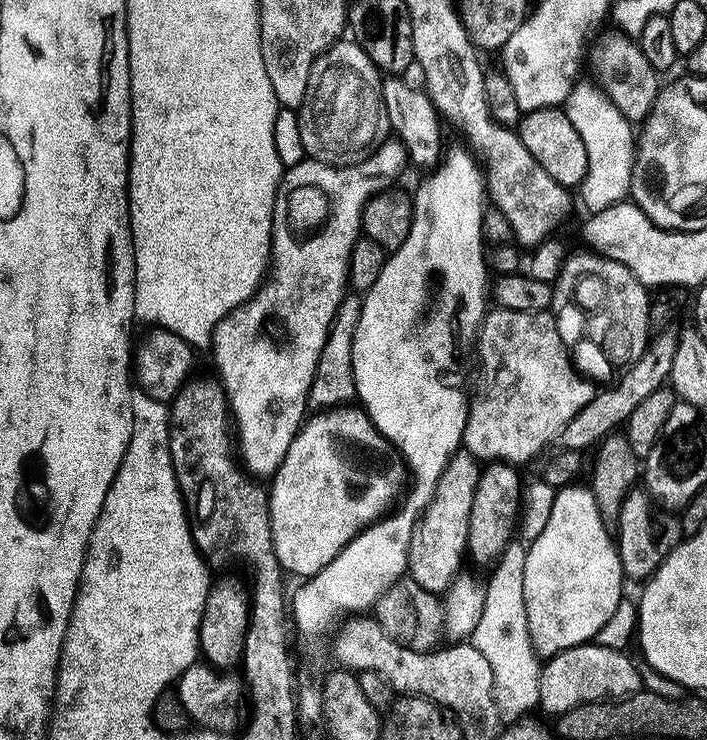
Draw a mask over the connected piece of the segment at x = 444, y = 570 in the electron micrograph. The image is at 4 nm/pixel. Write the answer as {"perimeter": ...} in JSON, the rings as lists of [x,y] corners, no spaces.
{"perimeter":[[[467,450],[457,452],[438,482],[432,505],[425,510],[420,523],[416,525],[414,538],[410,542],[408,576],[420,584],[423,590],[437,594],[447,593],[461,575],[460,568],[468,554],[470,515],[474,510],[474,494],[478,490],[481,471],[481,461],[475,456],[471,456]]]}

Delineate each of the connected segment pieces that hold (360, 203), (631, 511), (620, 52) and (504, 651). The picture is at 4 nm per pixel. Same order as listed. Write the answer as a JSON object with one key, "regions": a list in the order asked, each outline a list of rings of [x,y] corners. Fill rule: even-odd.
{"regions":[[[[389,139],[387,144],[381,144],[368,159],[360,164],[352,164],[348,168],[334,168],[330,164],[323,164],[317,160],[305,158],[300,164],[289,167],[285,171],[284,177],[280,179],[280,189],[274,202],[274,226],[272,227],[272,263],[270,265],[270,275],[260,285],[260,291],[250,302],[246,302],[238,310],[229,314],[218,326],[214,337],[214,349],[216,348],[216,368],[219,379],[224,385],[224,391],[228,393],[228,407],[234,421],[234,432],[238,437],[238,456],[242,461],[243,467],[251,475],[257,478],[275,477],[277,470],[286,462],[286,454],[290,454],[290,446],[294,446],[294,438],[299,434],[310,409],[308,399],[310,390],[314,382],[314,374],[318,370],[318,362],[322,358],[322,346],[326,346],[326,338],[330,338],[330,330],[334,326],[334,318],[342,306],[344,297],[349,295],[349,272],[351,270],[352,252],[356,243],[362,239],[362,229],[364,227],[364,211],[374,196],[380,192],[389,191],[392,184],[400,176],[400,171],[410,164],[408,151],[399,139]]],[[[637,490],[626,498],[622,506],[618,531],[620,561],[624,567],[624,575],[629,581],[651,580],[672,552],[686,539],[681,517],[657,504],[647,490]]],[[[623,34],[615,35],[601,35],[595,41],[596,49],[594,49],[595,44],[591,49],[590,64],[592,60],[592,72],[596,75],[594,80],[614,102],[614,106],[618,106],[618,110],[622,110],[622,114],[627,120],[643,122],[652,115],[654,102],[660,97],[662,80],[652,69],[650,62],[646,62],[646,54],[642,54],[640,45],[635,39]]],[[[514,542],[505,550],[495,567],[491,584],[486,590],[482,622],[474,630],[470,643],[490,662],[494,670],[494,694],[501,717],[520,722],[540,708],[540,673],[542,660],[530,634],[526,610],[526,558],[529,545]]]]}

